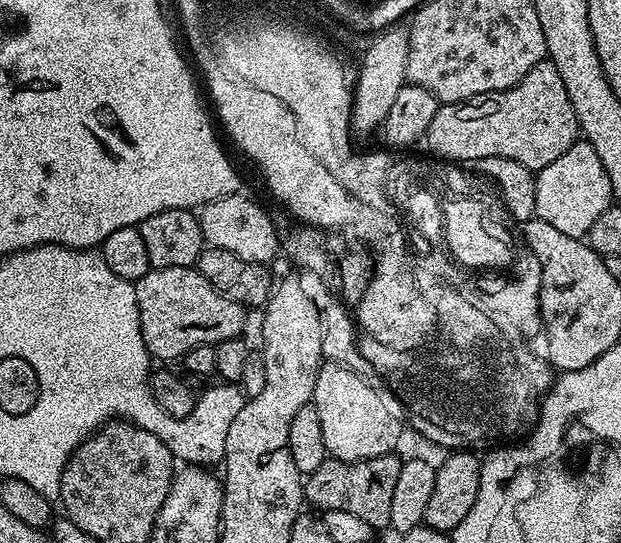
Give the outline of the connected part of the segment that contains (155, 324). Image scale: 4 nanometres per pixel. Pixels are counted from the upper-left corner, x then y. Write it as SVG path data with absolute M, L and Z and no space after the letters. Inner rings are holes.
M170 267L159 270L158 277L162 284L172 285L173 293L161 295L160 313L141 312L140 330L146 339L156 337L161 333L162 336L168 337L168 341L172 345L178 344L181 337L185 341L183 344L191 347L211 341L219 343L228 341L231 337L241 336L242 326L245 324L245 306L236 304L213 288L209 288L208 293L204 293L206 282L199 272ZM211 321L213 321L212 333L210 330L204 329L204 325L210 324Z

